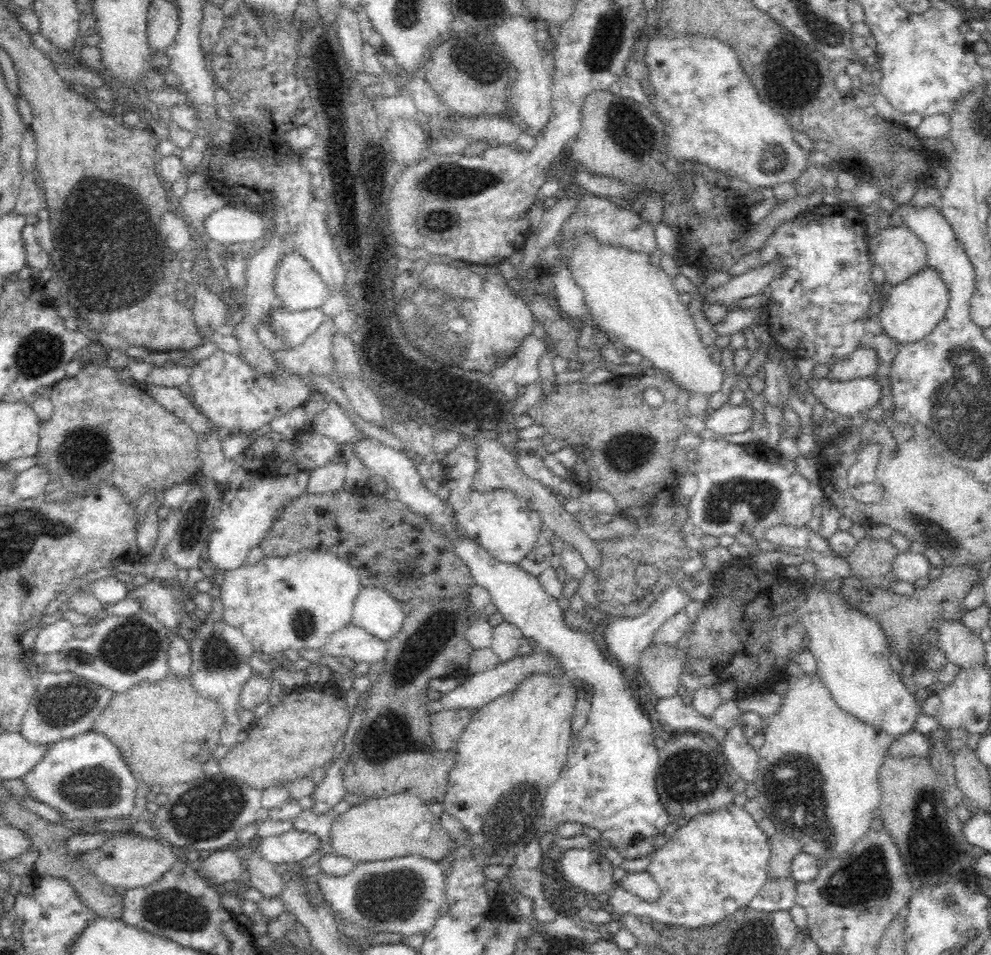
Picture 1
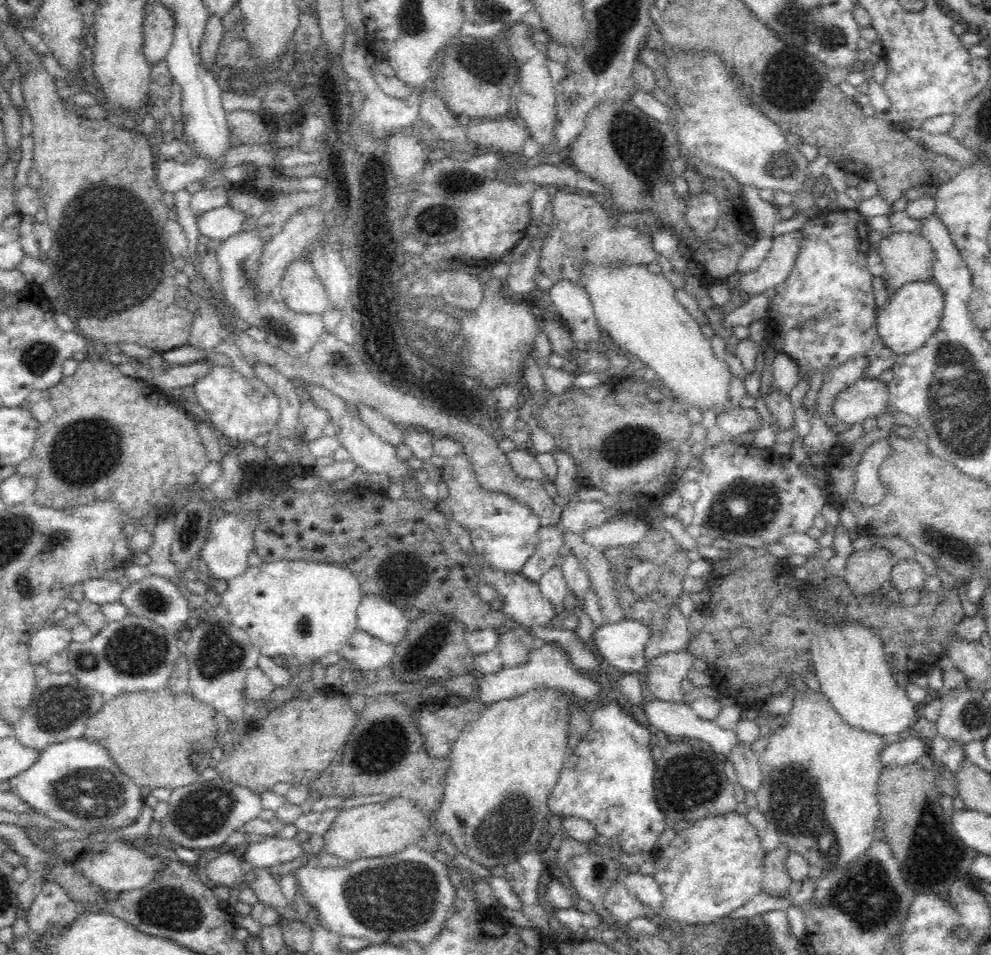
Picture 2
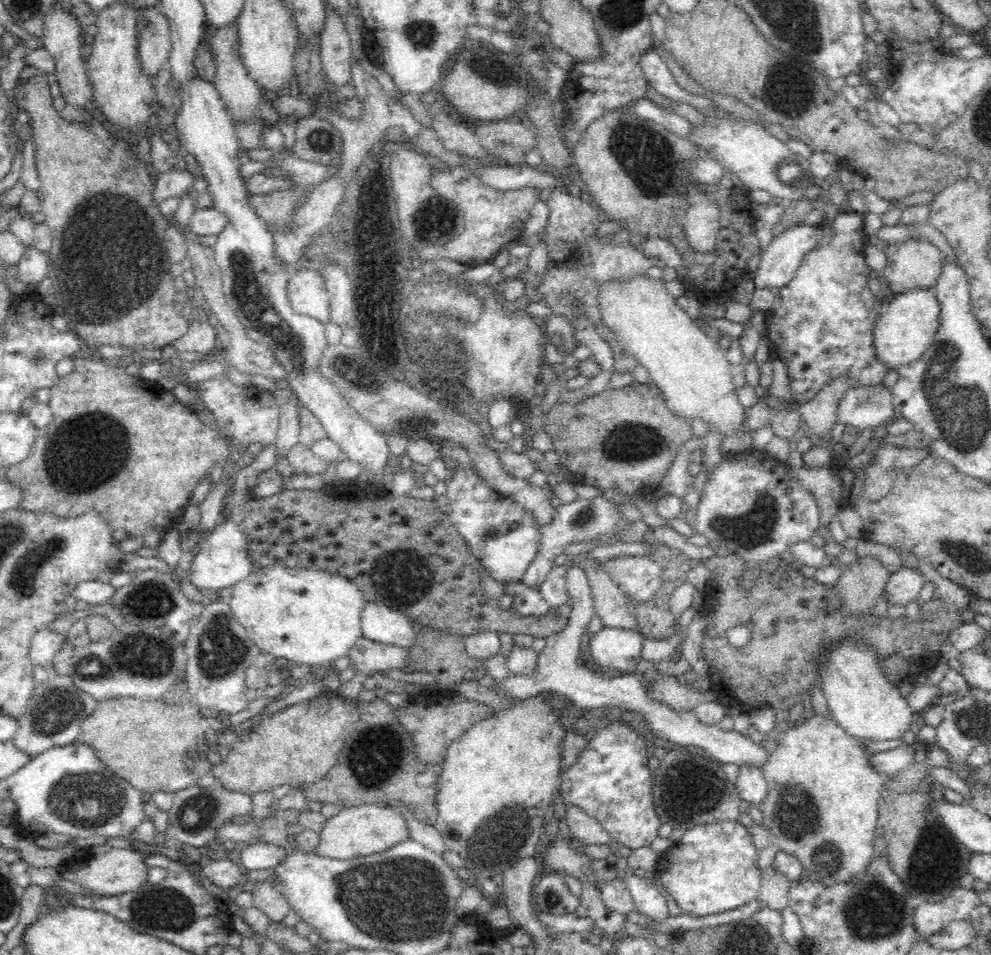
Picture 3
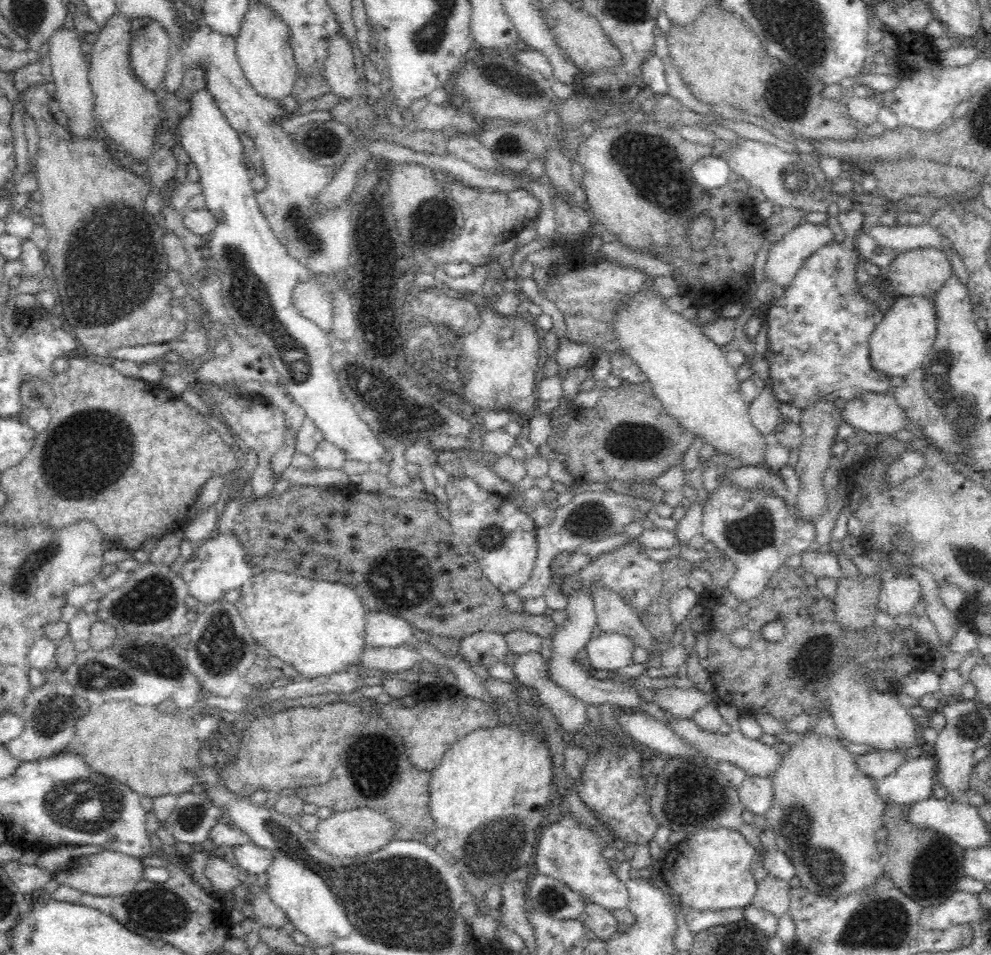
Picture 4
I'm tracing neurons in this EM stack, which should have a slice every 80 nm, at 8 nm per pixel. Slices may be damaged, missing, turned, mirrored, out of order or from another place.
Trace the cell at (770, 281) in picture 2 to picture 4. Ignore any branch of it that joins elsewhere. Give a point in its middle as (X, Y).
(785, 260)

